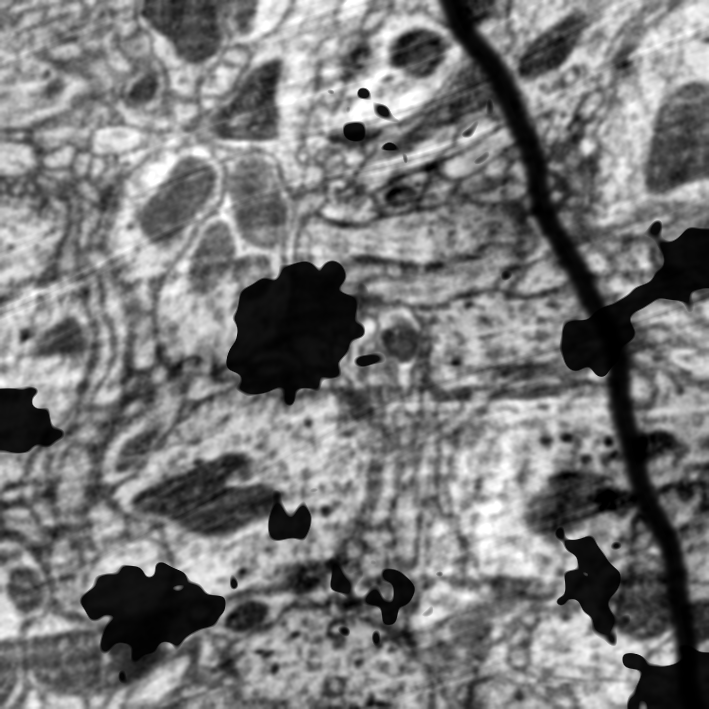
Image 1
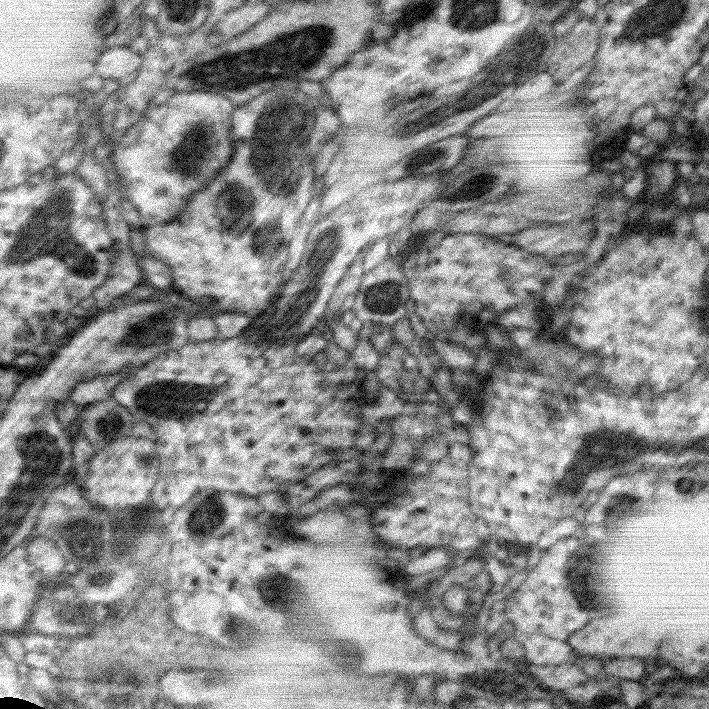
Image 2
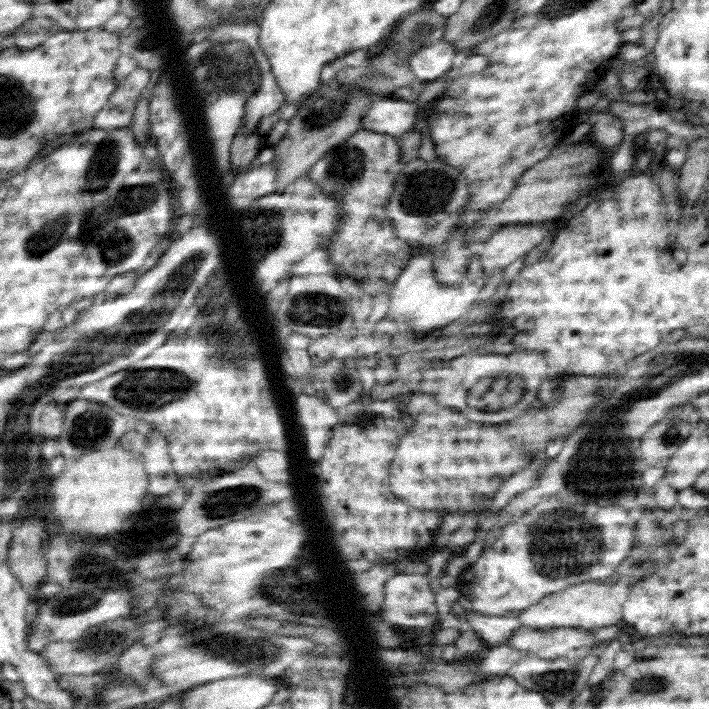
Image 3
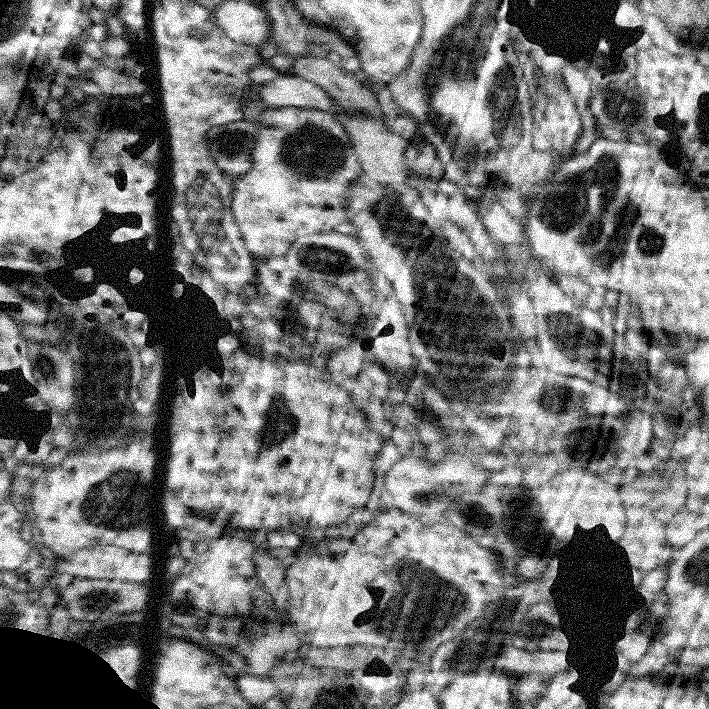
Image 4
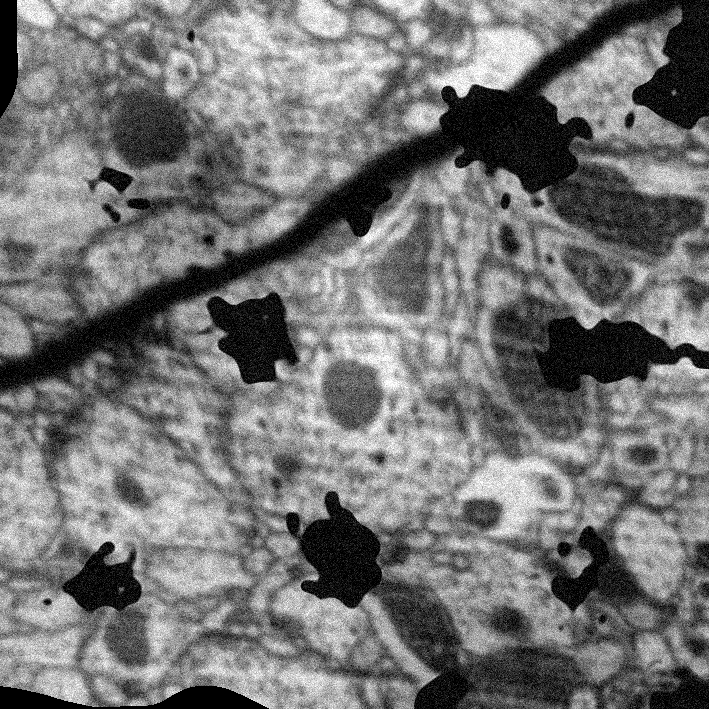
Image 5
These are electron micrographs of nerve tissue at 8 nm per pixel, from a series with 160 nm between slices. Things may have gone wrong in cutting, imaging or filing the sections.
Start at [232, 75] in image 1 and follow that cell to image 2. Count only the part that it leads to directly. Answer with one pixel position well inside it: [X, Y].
[233, 24]

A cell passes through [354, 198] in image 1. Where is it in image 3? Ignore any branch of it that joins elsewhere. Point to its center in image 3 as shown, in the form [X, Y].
[254, 182]

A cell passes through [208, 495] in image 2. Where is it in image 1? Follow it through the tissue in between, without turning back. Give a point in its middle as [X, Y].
[240, 617]

